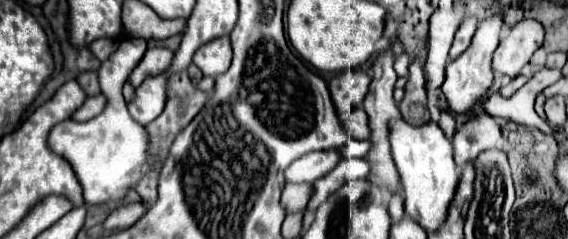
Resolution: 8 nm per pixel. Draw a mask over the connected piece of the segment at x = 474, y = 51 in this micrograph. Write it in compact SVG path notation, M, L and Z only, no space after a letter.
M488 18L486 22L480 22L470 48L446 66L446 80L442 84L442 92L446 96L450 112L468 114L478 102L486 98L488 88L492 86L492 54L500 42L498 40L500 28L502 28L502 18Z

